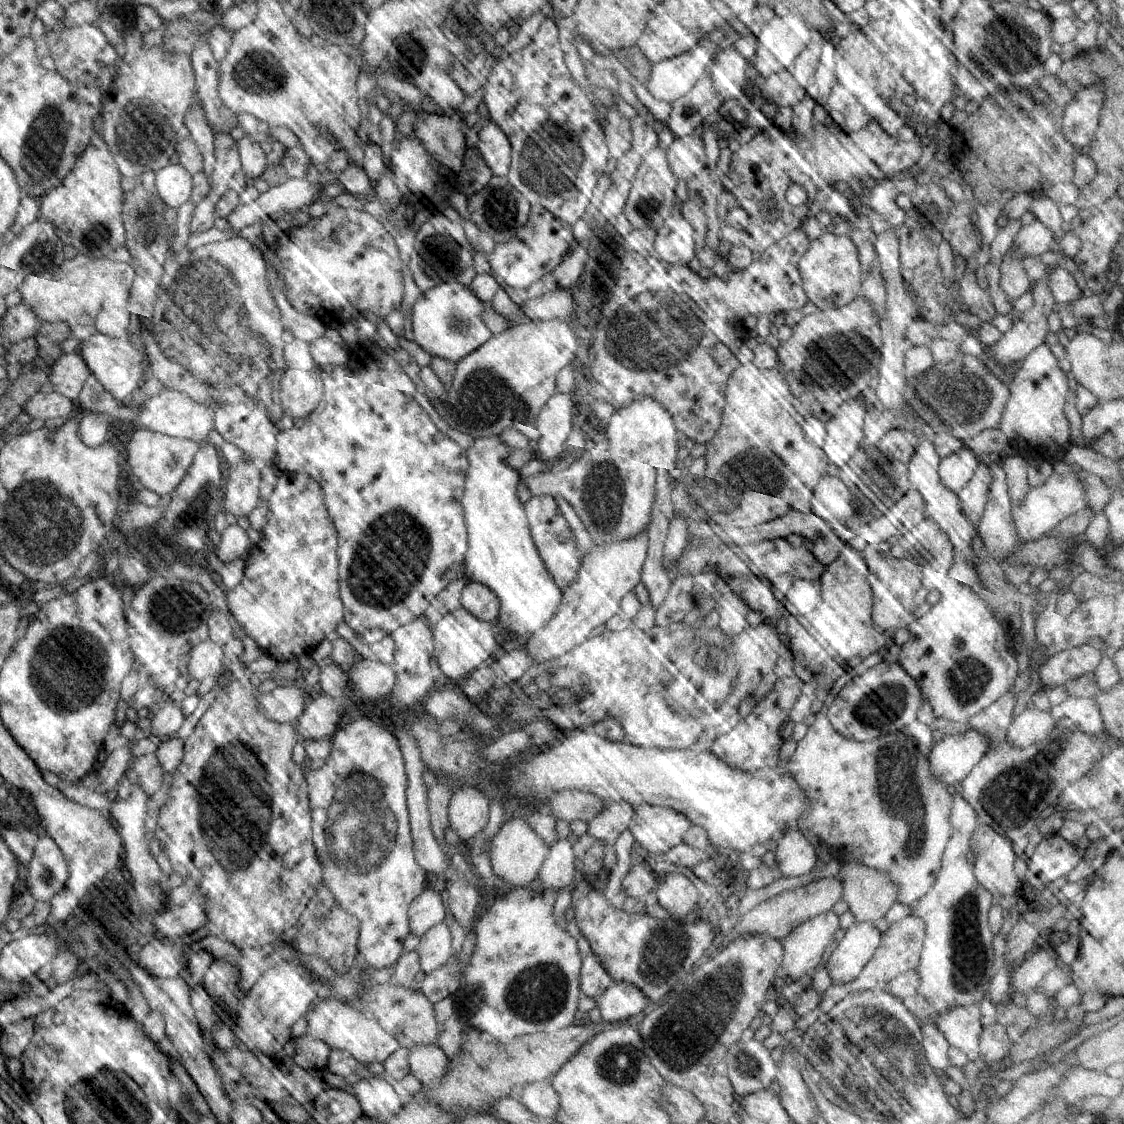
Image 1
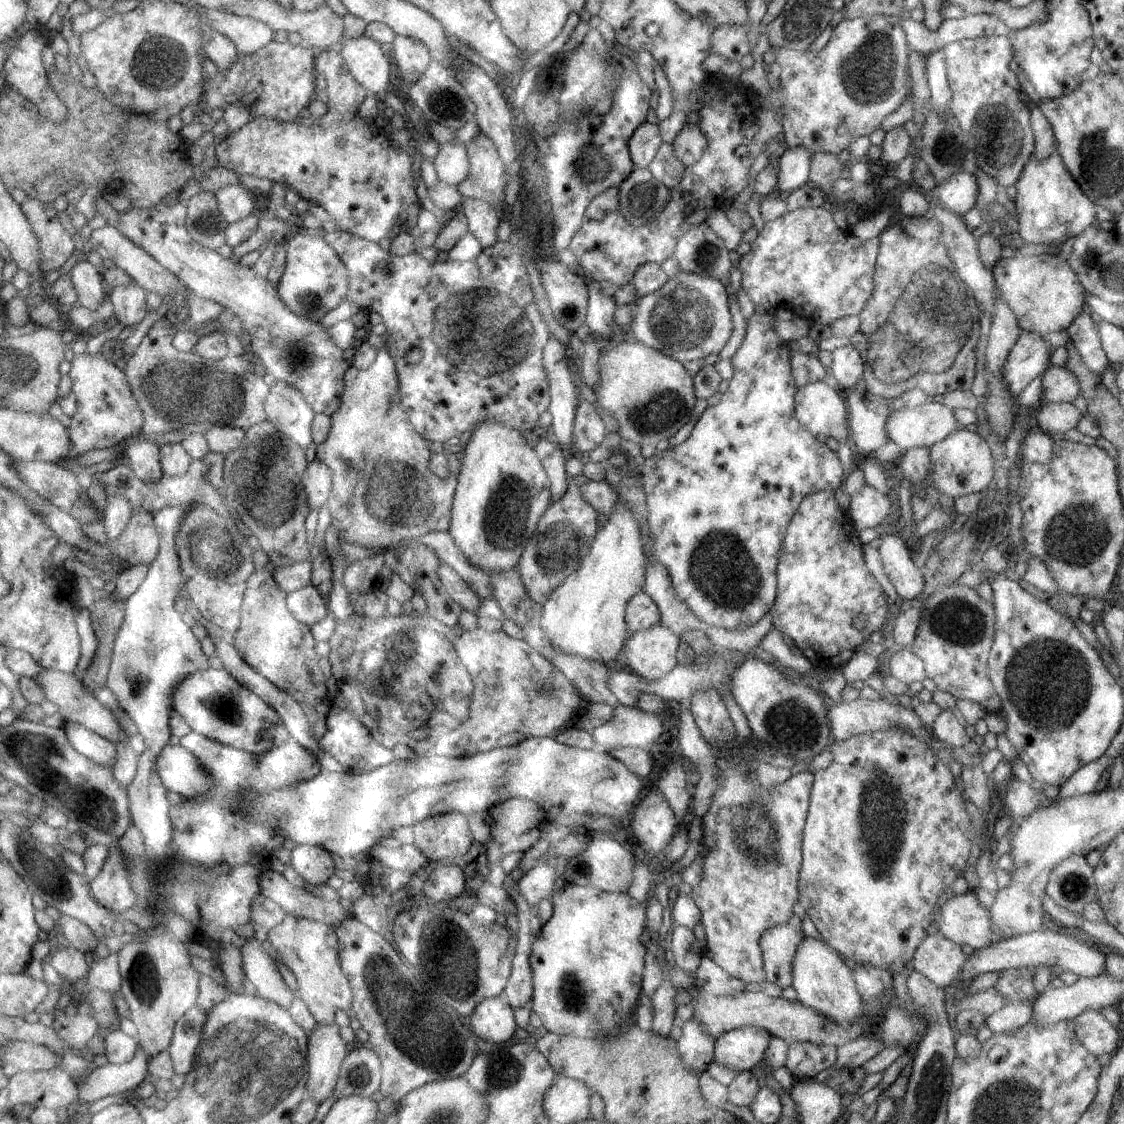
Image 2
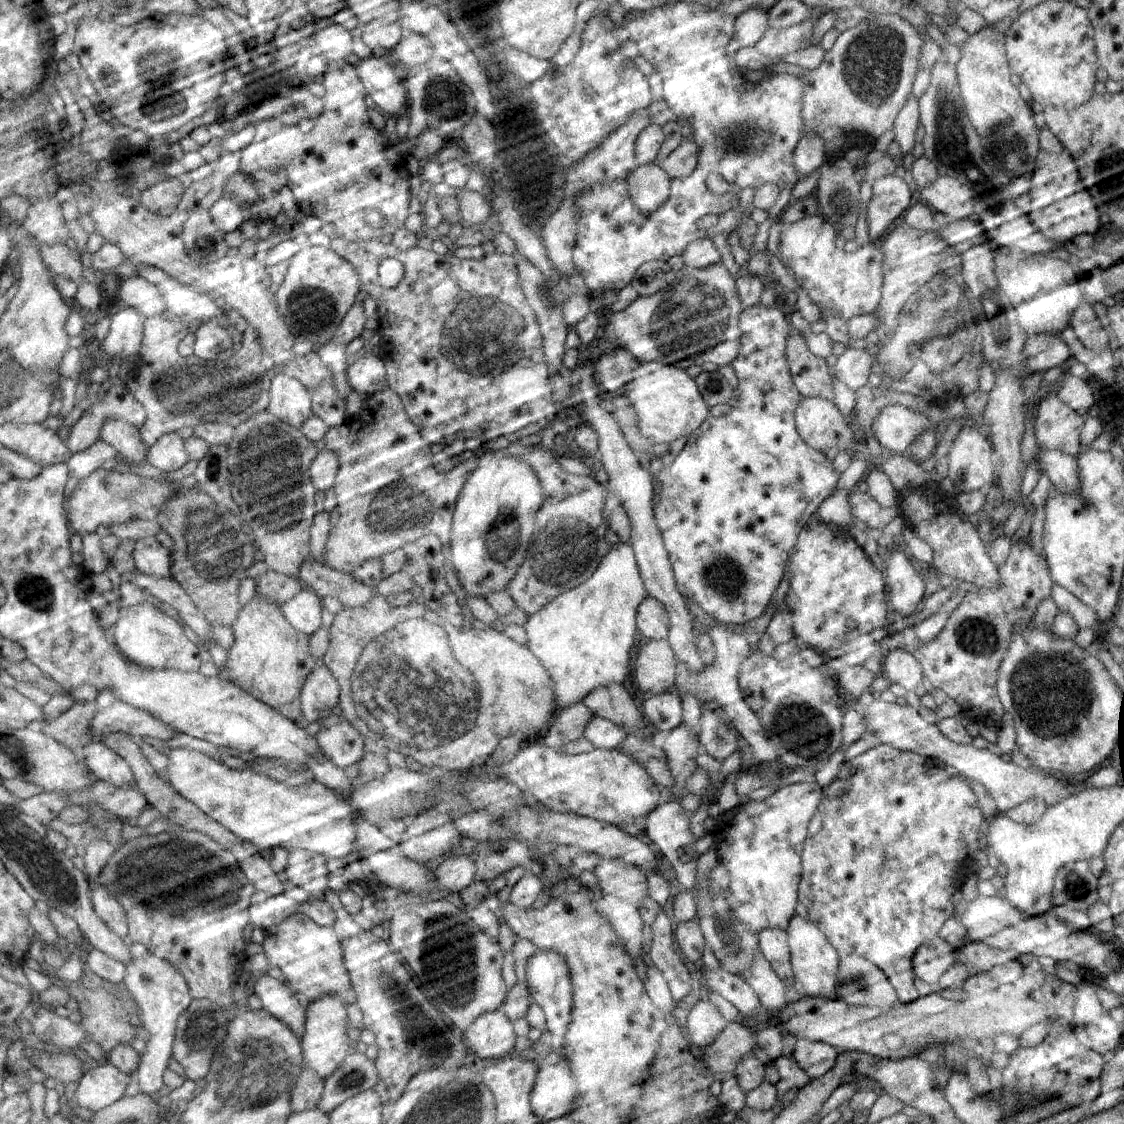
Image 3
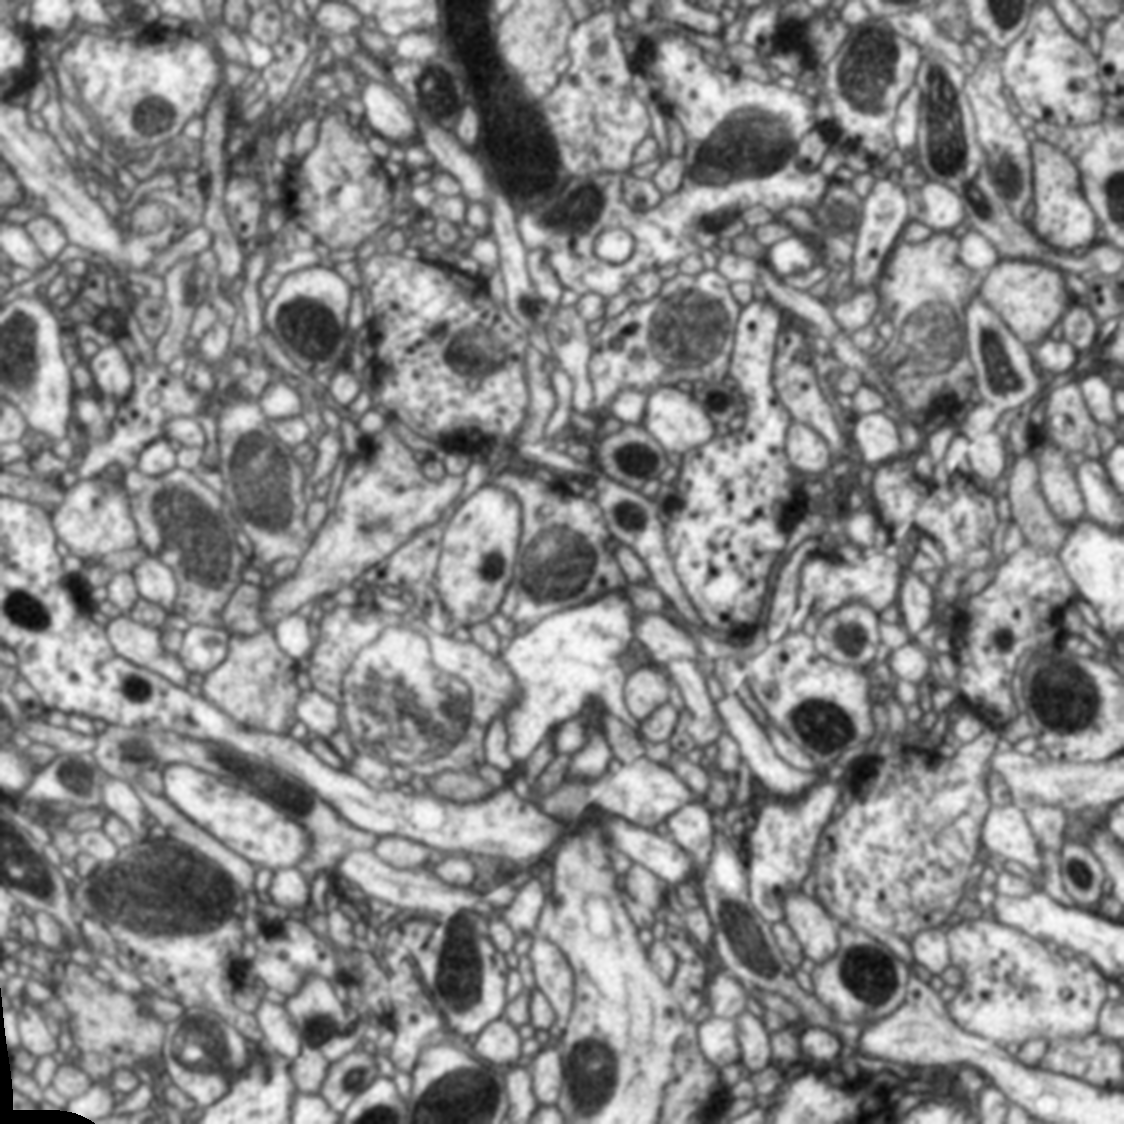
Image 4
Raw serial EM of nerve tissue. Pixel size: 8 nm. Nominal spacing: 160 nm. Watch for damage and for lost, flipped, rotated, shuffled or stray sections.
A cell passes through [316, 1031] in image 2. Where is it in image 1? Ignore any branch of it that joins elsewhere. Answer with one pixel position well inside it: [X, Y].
[793, 1096]

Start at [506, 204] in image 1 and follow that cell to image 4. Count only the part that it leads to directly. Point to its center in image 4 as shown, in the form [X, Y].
[639, 194]

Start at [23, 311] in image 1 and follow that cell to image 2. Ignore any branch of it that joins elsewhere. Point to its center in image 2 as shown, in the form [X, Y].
[1120, 349]

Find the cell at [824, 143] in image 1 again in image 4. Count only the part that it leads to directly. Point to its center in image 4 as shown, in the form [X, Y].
[338, 192]

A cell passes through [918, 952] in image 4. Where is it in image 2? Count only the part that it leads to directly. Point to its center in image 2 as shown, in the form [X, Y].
[939, 959]

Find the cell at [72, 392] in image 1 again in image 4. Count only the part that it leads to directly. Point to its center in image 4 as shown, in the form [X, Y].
[1098, 395]

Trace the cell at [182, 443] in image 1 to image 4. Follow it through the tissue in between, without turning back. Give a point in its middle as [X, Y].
[984, 448]

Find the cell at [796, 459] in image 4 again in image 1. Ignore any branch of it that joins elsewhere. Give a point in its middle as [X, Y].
[301, 388]

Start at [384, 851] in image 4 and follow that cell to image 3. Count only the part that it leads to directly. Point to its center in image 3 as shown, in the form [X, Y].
[432, 834]

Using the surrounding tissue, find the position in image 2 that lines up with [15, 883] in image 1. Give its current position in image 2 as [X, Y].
[1097, 887]

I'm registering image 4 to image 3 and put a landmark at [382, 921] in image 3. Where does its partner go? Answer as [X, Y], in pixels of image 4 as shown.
[372, 930]

